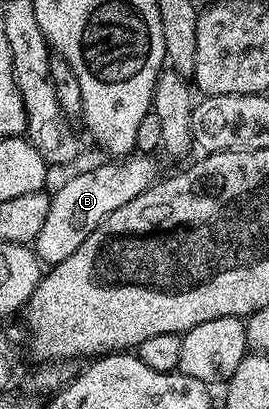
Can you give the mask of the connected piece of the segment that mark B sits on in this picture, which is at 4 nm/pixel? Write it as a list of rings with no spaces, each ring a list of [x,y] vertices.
[[[132,154],[120,159],[115,164],[103,164],[96,172],[79,172],[71,176],[56,192],[50,193],[51,205],[49,206],[49,218],[45,218],[45,226],[41,226],[41,234],[33,241],[36,256],[44,265],[54,266],[65,262],[69,254],[113,214],[125,202],[133,202],[137,194],[141,194],[156,183],[155,164],[152,157],[147,154]]]

